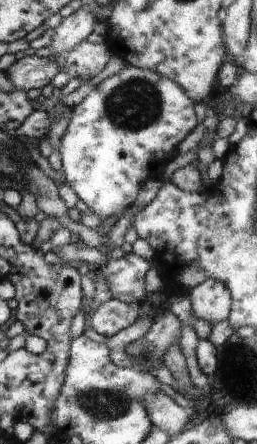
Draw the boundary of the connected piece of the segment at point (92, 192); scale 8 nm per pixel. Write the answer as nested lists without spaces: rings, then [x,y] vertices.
[[[129,64],[95,86],[71,111],[70,124],[60,142],[63,178],[88,209],[102,216],[100,225],[107,217],[120,214],[133,205],[142,183],[159,176],[158,170],[177,153],[179,144],[198,125],[193,101],[176,82],[154,70]]]

